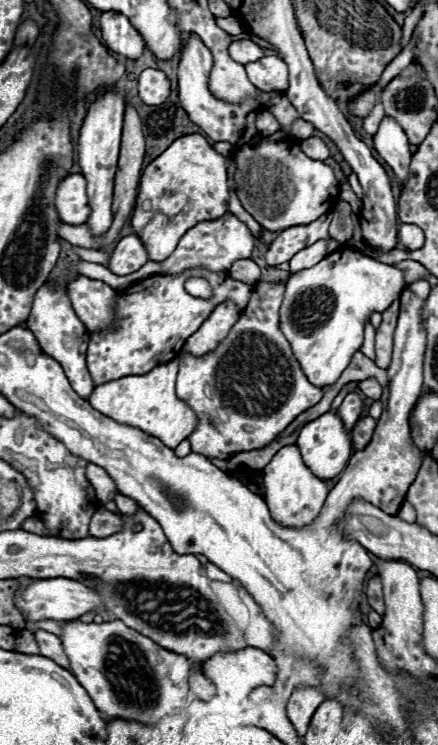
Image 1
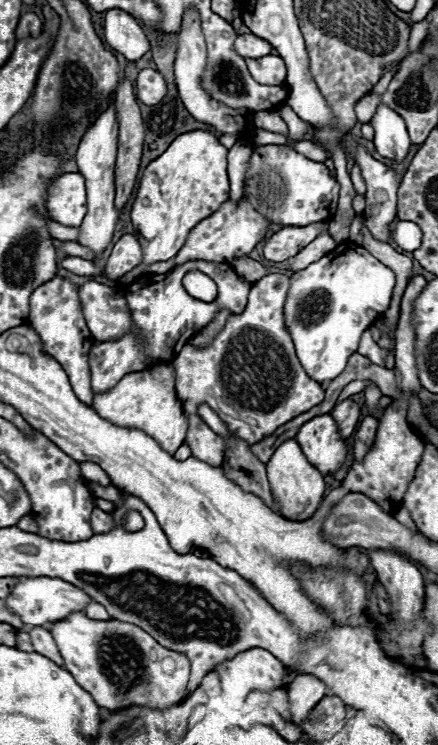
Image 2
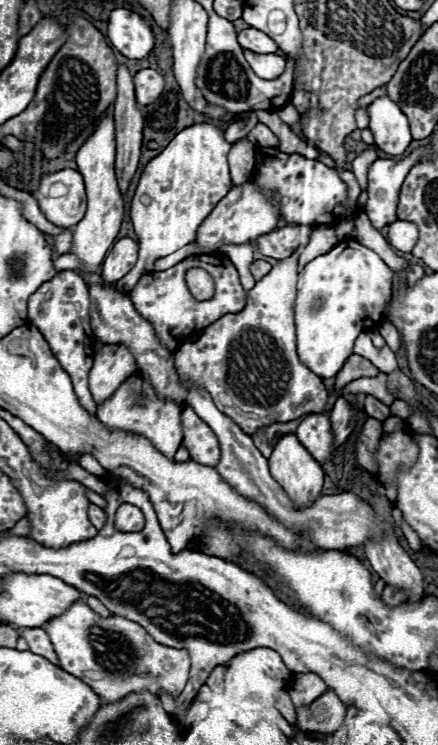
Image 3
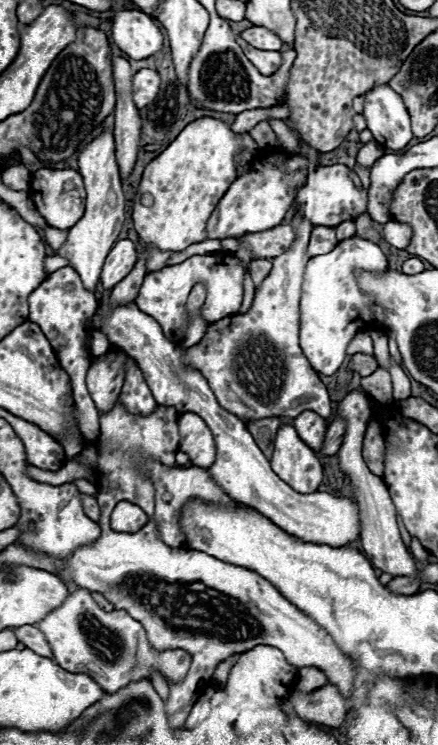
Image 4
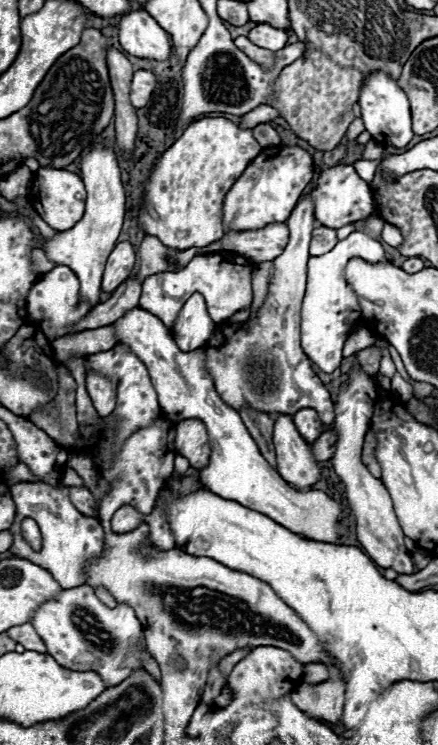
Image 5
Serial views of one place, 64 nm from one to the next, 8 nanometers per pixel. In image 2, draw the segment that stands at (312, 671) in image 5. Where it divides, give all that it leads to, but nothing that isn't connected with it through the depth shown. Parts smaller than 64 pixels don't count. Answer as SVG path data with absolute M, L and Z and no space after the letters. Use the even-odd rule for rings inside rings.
M298 674L290 688L288 688L288 698L290 698L290 712L292 712L292 722L302 724L304 716L328 694L328 688L324 686L322 680L318 680L312 674Z

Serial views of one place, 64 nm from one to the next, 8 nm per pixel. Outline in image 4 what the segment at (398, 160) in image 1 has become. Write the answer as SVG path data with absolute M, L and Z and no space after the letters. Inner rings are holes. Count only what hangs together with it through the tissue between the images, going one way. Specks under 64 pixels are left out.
M378 84L364 94L364 118L382 148L402 150L414 138L404 100L390 84Z

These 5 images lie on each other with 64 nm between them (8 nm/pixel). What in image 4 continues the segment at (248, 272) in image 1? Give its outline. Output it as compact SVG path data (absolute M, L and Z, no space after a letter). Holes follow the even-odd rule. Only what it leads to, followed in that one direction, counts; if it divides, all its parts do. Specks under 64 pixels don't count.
M252 260L250 262L250 276L252 276L252 282L256 284L256 288L264 282L264 278L270 274L270 270L272 270L270 260Z

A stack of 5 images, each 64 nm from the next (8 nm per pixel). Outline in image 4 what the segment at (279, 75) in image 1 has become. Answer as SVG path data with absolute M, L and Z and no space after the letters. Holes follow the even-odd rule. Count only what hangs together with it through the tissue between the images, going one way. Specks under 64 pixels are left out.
M240 36L236 38L236 42L242 46L244 54L248 56L248 60L264 74L264 76L270 76L272 72L276 72L282 64L282 56L280 52L270 52L270 50L258 50L254 46L250 46L248 42L244 42Z

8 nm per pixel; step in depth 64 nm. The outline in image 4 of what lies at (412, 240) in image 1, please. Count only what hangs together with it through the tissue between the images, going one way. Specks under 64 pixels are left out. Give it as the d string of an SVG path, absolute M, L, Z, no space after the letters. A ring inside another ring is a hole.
M390 220L390 222L384 224L382 236L384 236L384 240L386 240L388 244L392 244L394 248L404 250L404 248L410 244L412 230L410 230L406 224L396 224L394 220Z

